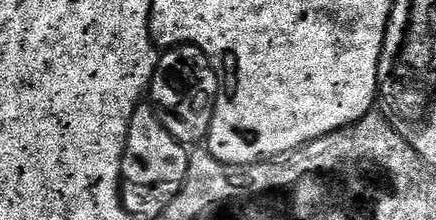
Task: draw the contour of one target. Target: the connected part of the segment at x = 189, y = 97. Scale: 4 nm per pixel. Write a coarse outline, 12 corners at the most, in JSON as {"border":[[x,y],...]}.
{"border":[[203,49],[158,58],[151,103],[179,142],[208,140],[217,75]]}

